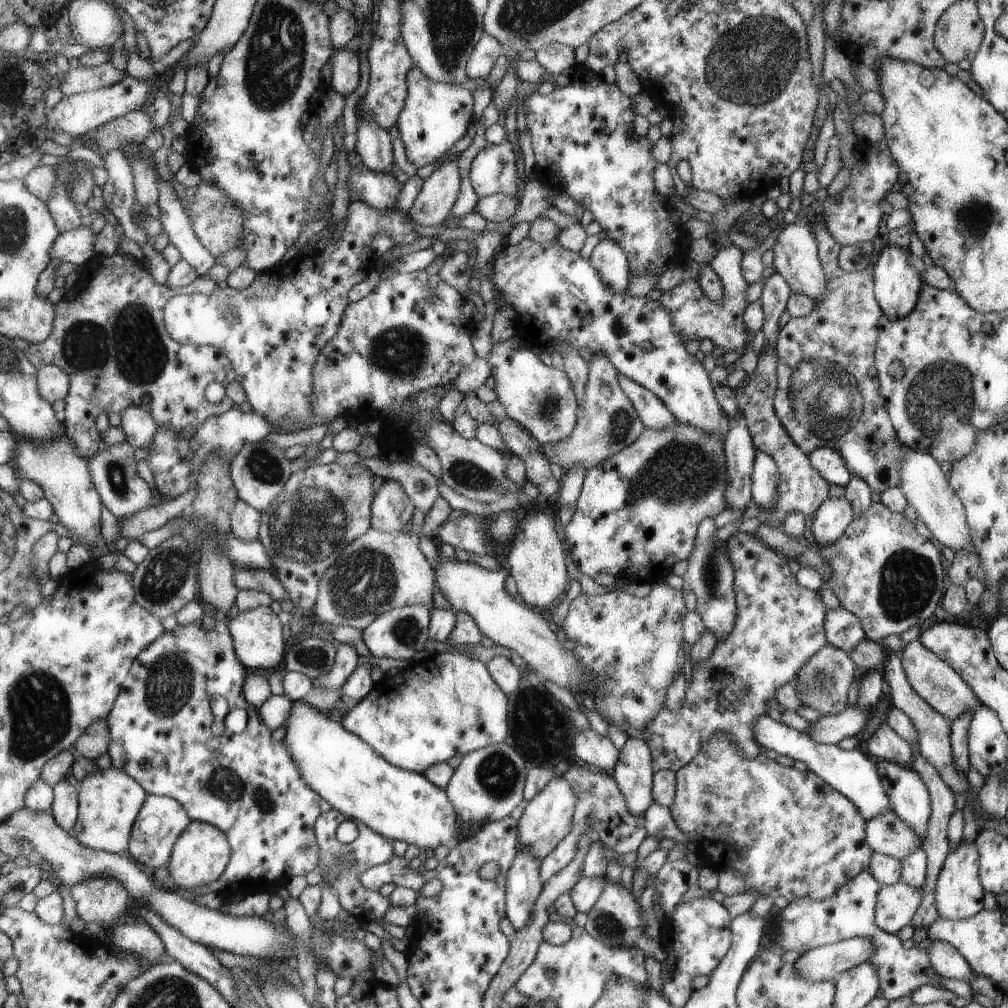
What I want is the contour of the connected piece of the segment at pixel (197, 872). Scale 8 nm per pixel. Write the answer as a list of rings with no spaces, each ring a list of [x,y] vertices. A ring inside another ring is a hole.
[[[191,819],[191,824],[179,836],[171,850],[170,861],[167,864],[169,878],[174,889],[181,893],[195,890],[197,886],[207,886],[222,876],[230,860],[230,844],[226,835],[217,827]]]

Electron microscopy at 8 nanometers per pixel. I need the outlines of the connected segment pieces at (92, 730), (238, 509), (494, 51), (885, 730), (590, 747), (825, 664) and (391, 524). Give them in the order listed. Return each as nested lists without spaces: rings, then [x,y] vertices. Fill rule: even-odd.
[[[95,720],[85,734],[79,738],[75,745],[77,750],[85,758],[95,761],[99,756],[108,754],[111,746],[111,732],[107,720]]]
[[[238,498],[231,502],[233,506],[229,508],[230,532],[233,532],[238,538],[243,538],[245,542],[255,541],[258,538],[260,512]]]
[[[483,34],[475,44],[474,53],[470,55],[470,60],[466,64],[467,77],[485,80],[497,57],[503,54],[503,50],[495,38]]]
[[[884,722],[873,732],[873,736],[867,742],[867,751],[873,757],[880,757],[883,760],[906,766],[911,758],[909,744],[904,742]]]
[[[590,729],[579,730],[573,736],[571,746],[575,757],[601,771],[610,772],[617,763],[619,750],[607,737],[601,737]]]
[[[826,644],[799,670],[794,688],[799,702],[822,715],[835,715],[847,707],[847,690],[855,678],[854,660],[843,650]]]
[[[383,479],[371,506],[371,527],[377,531],[407,529],[414,507],[394,479]]]

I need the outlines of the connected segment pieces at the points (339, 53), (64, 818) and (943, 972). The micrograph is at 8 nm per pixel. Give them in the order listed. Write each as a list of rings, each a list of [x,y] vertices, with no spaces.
[[[335,48],[331,54],[331,88],[347,97],[359,83],[359,60],[357,54],[345,48]]]
[[[64,779],[54,787],[54,794],[52,814],[59,826],[72,833],[78,822],[80,792]]]
[[[932,941],[926,950],[930,952],[931,966],[941,977],[963,982],[975,978],[970,964],[946,942]]]

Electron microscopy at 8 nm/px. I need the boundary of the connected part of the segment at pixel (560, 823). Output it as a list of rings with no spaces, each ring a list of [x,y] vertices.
[[[560,776],[547,782],[546,786],[525,804],[516,818],[518,822],[517,850],[527,850],[535,858],[545,858],[555,848],[555,844],[571,830],[575,802],[577,800],[569,784]]]

